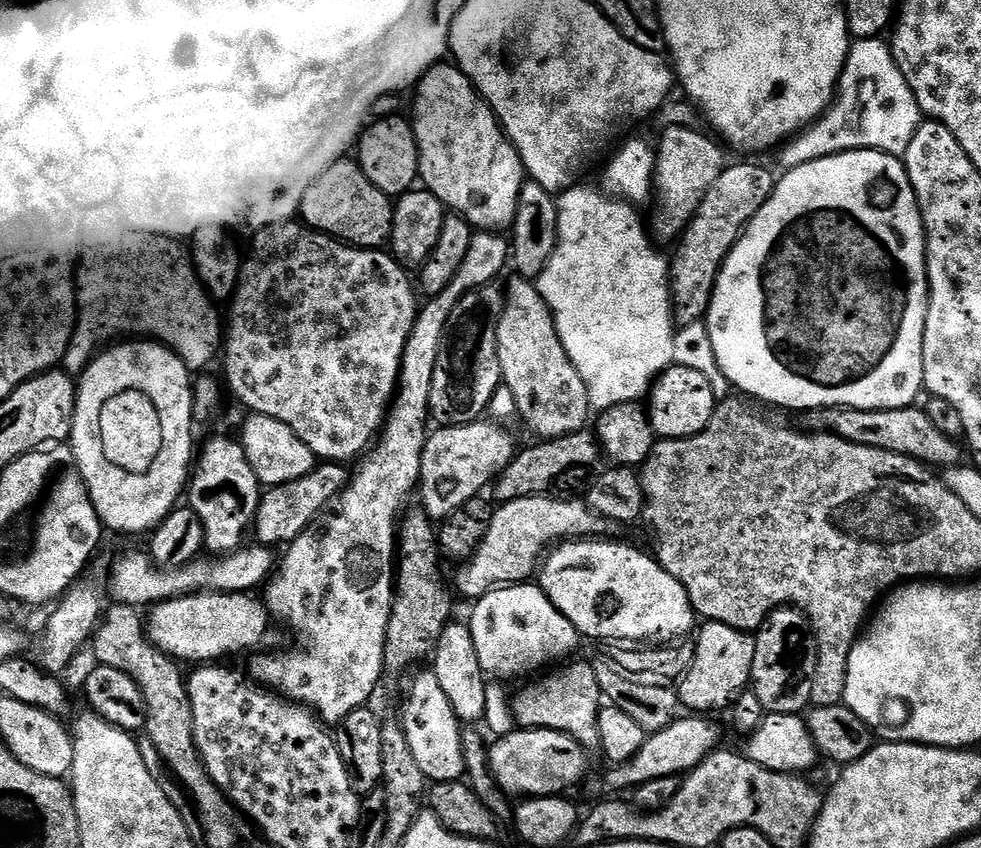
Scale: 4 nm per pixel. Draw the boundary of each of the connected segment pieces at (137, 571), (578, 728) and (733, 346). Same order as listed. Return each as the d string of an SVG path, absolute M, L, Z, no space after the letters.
M268 546L247 547L245 550L218 558L214 564L205 558L197 558L185 568L169 570L157 568L147 555L128 556L116 564L112 572L112 600L117 604L129 604L140 610L145 606L161 604L163 600L175 600L203 592L251 593L272 572L272 552Z
M565 663L561 672L549 671L544 674L549 676L541 675L536 678L541 680L528 682L533 684L526 685L512 700L512 716L520 728L549 728L565 732L573 736L585 750L596 750L600 747L598 718L602 707L596 670L591 663L572 663Z
M854 150L843 152L837 156L827 156L814 162L806 162L797 168L789 168L776 182L776 189L772 196L758 210L756 217L751 220L739 242L732 247L732 253L726 258L723 268L720 269L720 277L716 280L716 289L712 295L712 301L708 307L706 323L710 330L710 342L714 342L714 354L718 358L718 366L722 374L726 374L729 385L736 388L745 397L753 396L756 400L765 400L768 404L777 404L780 408L796 408L795 410L807 410L809 408L861 408L862 410L882 410L883 408L911 408L917 403L916 395L924 388L924 363L922 362L922 350L924 349L924 331L926 330L926 314L928 313L928 250L924 243L924 223L920 207L916 201L916 195L912 189L912 183L908 177L908 171L904 168L901 157L891 156L885 152L874 150Z

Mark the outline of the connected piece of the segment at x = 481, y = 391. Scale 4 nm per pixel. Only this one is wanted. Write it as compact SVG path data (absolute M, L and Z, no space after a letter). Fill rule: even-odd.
M496 286L467 293L452 311L452 323L440 347L434 386L430 390L430 413L440 426L475 424L487 413L494 394L502 387L504 375L498 362L498 322L504 313L506 296Z

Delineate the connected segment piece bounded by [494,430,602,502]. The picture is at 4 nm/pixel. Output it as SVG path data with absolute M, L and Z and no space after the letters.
M591 431L575 432L570 436L563 436L561 440L537 443L537 448L528 448L519 453L508 463L506 470L500 473L494 481L497 501L517 500L518 498L530 498L542 496L549 491L548 488L555 480L563 478L567 472L576 472L579 468L601 467L602 449L600 441Z

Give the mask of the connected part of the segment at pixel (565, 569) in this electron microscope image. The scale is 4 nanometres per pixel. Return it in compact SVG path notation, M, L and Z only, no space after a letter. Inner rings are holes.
M577 538L553 547L538 572L538 586L581 637L599 642L672 642L668 640L697 627L698 617L682 582L666 574L659 559L651 560L628 544L600 539L604 538Z

